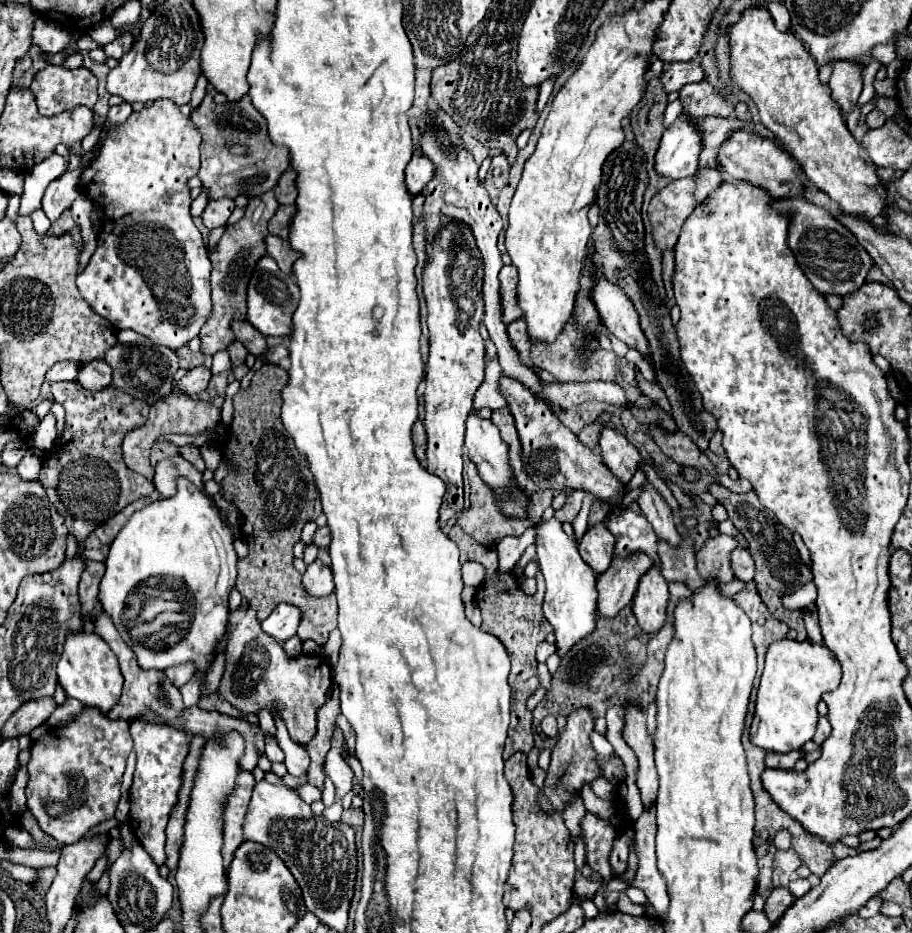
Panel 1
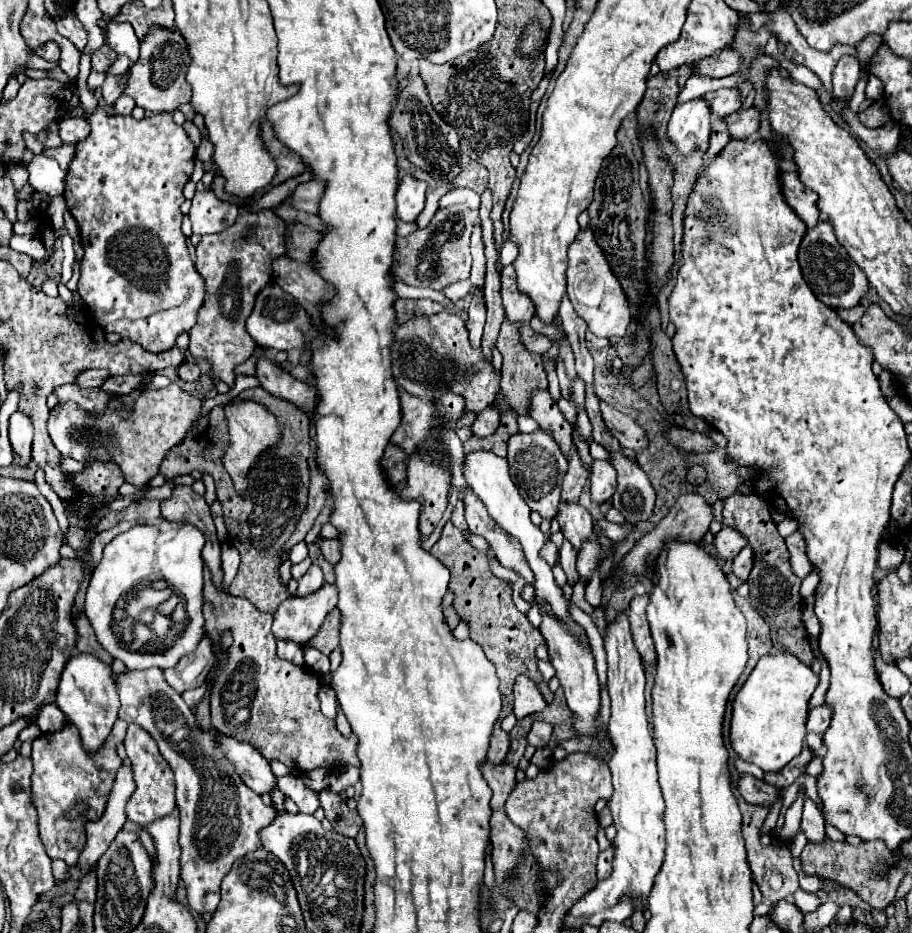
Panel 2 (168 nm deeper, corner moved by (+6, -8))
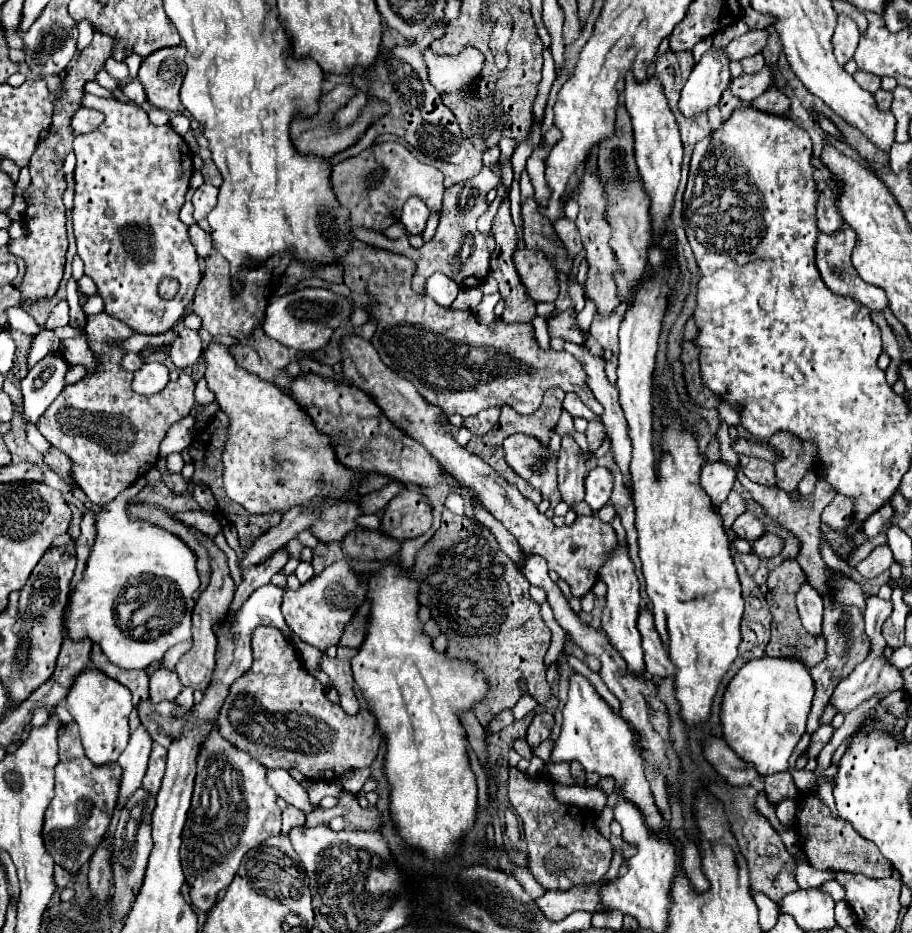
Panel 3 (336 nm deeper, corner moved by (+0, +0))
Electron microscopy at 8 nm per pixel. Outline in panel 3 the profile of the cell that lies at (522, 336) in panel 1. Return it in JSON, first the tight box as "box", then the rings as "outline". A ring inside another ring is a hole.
{"box":[548,308,586,344],"outline":[[[568,308],[566,312],[560,312],[556,318],[548,320],[548,332],[550,332],[550,336],[560,336],[560,338],[576,342],[576,344],[586,342],[586,332],[580,330],[574,308]]]}

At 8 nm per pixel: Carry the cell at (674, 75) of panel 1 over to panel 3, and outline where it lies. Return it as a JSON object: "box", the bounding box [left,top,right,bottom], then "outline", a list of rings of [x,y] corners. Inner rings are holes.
{"box":[726,30,768,60],"outline":[[[748,30],[746,34],[742,34],[730,42],[726,46],[726,52],[728,52],[730,60],[742,60],[746,56],[754,56],[754,54],[762,52],[766,40],[768,40],[766,30]]]}

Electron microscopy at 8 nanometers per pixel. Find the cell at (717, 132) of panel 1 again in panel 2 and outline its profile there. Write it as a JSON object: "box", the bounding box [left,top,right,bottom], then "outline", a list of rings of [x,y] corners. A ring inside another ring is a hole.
{"box":[724,108,760,140],"outline":[[[756,108],[738,110],[738,112],[730,114],[730,116],[726,116],[724,122],[728,126],[728,132],[730,132],[732,140],[746,140],[760,126],[760,112]]]}

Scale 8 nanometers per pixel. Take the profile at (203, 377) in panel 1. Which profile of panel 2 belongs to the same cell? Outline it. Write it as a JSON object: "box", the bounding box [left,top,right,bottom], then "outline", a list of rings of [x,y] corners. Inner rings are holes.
{"box":[178,362,200,382],"outline":[[[184,362],[180,366],[178,374],[180,374],[180,380],[184,380],[184,382],[196,382],[200,378],[200,368],[196,362]]]}

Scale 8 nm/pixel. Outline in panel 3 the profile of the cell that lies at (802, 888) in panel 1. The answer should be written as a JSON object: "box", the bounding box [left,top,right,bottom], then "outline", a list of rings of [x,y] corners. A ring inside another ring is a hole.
{"box":[822,880,846,902],"outline":[[[832,880],[832,882],[826,882],[824,886],[822,886],[826,892],[830,892],[832,894],[832,898],[836,900],[836,902],[840,902],[840,900],[844,900],[844,894],[846,894],[846,890],[844,890],[844,886],[840,884],[840,882],[836,882],[836,880]]]}

